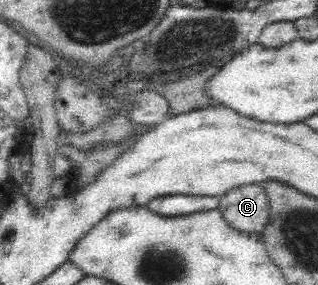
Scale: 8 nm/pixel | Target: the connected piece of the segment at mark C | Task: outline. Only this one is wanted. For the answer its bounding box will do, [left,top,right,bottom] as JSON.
[217,184,270,240]

